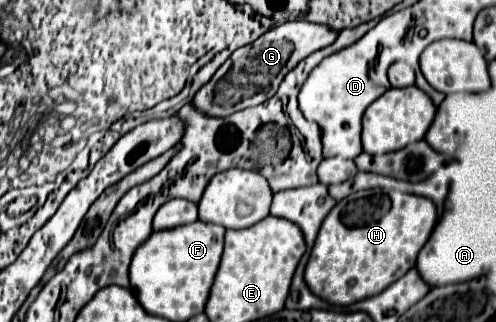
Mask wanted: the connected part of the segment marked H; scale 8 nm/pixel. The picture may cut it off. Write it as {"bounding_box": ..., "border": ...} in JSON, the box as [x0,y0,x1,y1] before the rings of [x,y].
{"bounding_box":[306,188,436,306],"border":[[[380,188],[354,192],[336,202],[324,218],[306,264],[306,286],[314,296],[336,306],[376,296],[416,264],[416,256],[426,244],[436,218],[434,202],[424,196],[388,194]]]}

